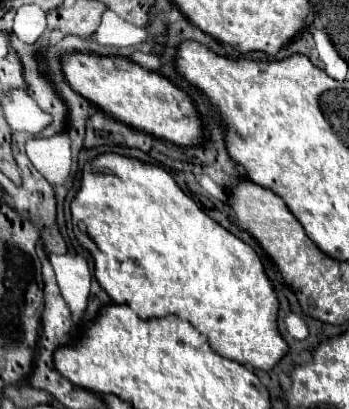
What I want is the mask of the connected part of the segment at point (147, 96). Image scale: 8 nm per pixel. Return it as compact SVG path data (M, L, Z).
M75 52L63 56L61 64L67 82L75 92L79 92L83 98L87 98L113 118L125 122L127 126L169 140L177 146L197 146L199 142L203 142L205 130L193 100L165 76L145 70L129 58L121 56Z

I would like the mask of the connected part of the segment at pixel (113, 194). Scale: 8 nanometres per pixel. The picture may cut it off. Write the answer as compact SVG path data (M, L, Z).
M101 154L97 156L91 164L85 166L85 174L81 180L81 188L77 192L77 196L71 202L71 216L73 216L73 232L77 236L77 240L81 242L81 246L85 250L91 252L95 266L97 266L97 282L101 284L101 288L115 300L115 304L127 304L131 306L137 316L141 320L151 320L151 318L185 318L187 322L191 322L199 332L207 334L211 346L225 358L237 360L249 368L255 370L273 370L275 364L287 354L289 346L287 342L281 338L279 330L277 330L277 312L279 312L279 298L269 282L269 276L265 272L265 266L261 262L261 258L257 256L257 252L245 244L241 238L233 236L231 232L227 232L221 224L217 224L213 218L209 218L179 186L177 182L171 178L169 172L165 172L159 166L151 166L151 164L143 164L139 160L133 158L125 158L119 154Z

